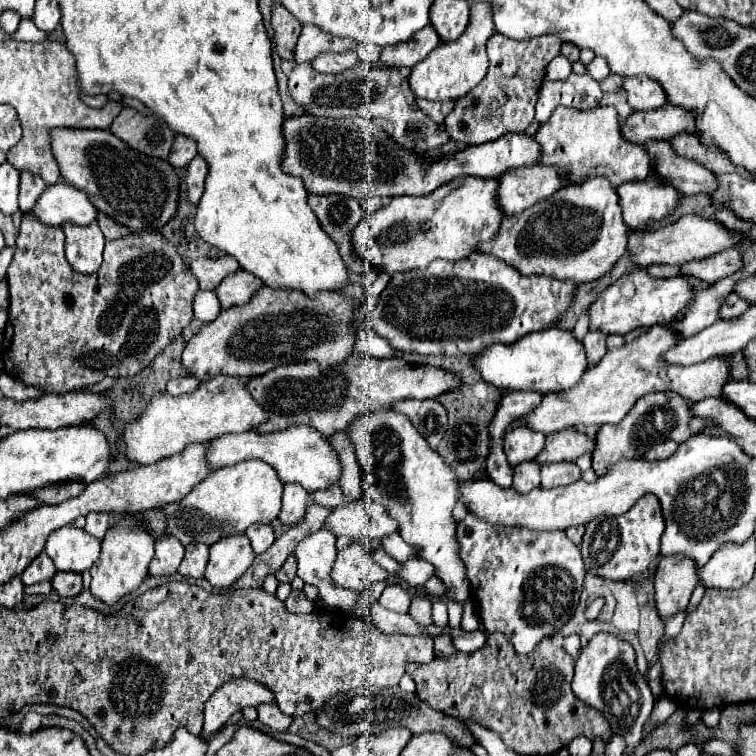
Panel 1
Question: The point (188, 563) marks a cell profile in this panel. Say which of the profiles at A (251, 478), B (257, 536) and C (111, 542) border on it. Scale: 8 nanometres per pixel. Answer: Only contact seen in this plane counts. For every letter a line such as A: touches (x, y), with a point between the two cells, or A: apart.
A: touches (198, 542)
B: apart
C: apart

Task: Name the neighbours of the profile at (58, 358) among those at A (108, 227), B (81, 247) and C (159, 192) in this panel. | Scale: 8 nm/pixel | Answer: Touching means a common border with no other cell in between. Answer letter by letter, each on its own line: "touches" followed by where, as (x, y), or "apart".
A: touches (119, 238)
B: touches (70, 263)
C: touches (145, 232)

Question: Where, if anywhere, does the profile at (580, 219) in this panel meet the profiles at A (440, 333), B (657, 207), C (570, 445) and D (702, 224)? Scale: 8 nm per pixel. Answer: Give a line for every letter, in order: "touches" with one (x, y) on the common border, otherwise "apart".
A: touches (525, 274)
B: touches (620, 209)
C: apart
D: touches (627, 240)

